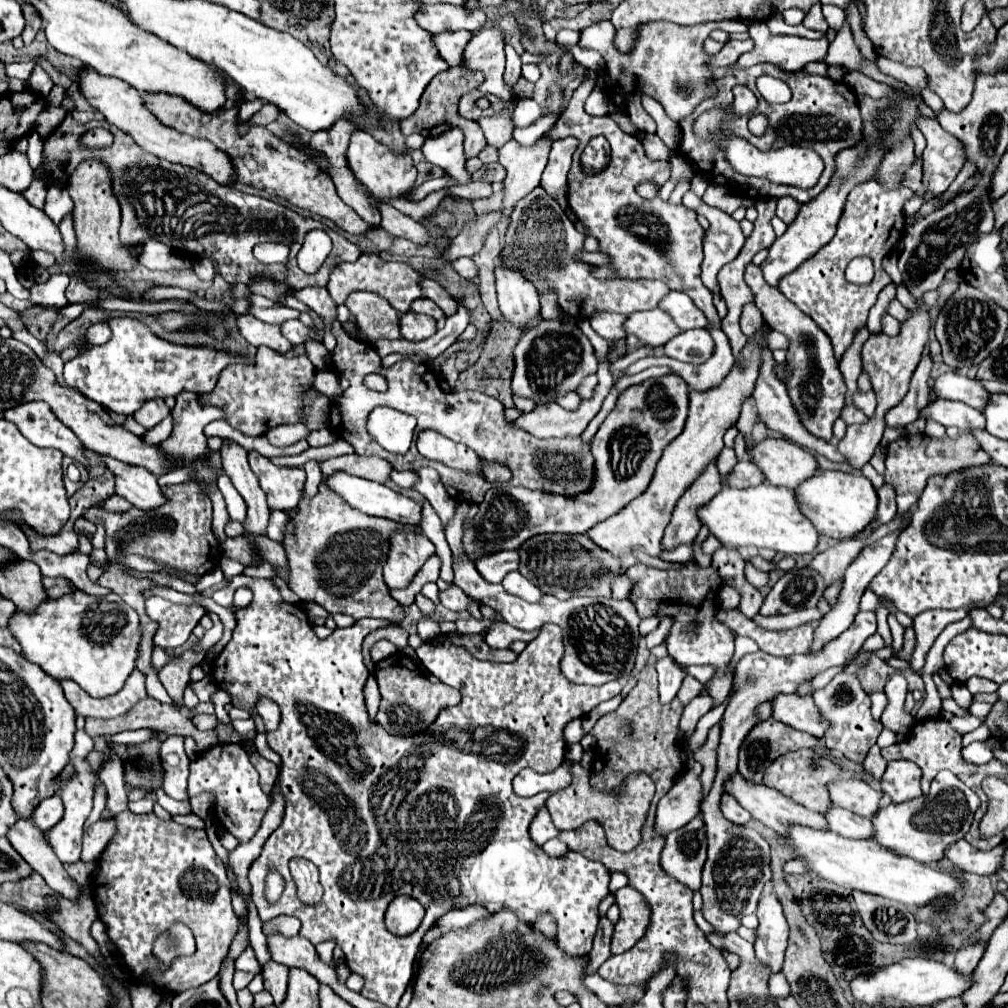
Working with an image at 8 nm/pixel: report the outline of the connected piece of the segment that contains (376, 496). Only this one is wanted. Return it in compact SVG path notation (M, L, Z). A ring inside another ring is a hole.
M333 474L333 478L327 478L327 486L341 494L353 508L369 516L389 518L405 526L421 524L423 506L403 494L397 494L385 484L353 478L349 474Z

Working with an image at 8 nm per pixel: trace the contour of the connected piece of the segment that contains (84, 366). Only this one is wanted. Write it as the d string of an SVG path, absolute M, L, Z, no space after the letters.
M107 318L113 338L65 364L65 384L81 392L85 398L105 406L109 412L131 416L151 398L177 396L181 392L209 394L217 384L219 372L229 364L247 362L243 356L229 356L211 348L175 346L159 340L141 320Z

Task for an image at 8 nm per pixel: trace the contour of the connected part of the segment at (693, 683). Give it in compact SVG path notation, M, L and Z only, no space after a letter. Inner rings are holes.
M686 675L678 691L677 698L682 702L683 706L686 706L693 698L701 693L703 687L703 684L695 678Z

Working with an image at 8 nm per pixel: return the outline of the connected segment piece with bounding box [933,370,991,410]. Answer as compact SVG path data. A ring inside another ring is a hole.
M953 370L939 376L935 380L933 390L935 390L935 394L939 398L961 400L961 402L965 402L965 404L969 404L969 406L973 406L977 410L985 408L987 402L989 402L989 396L991 396L991 392L979 380L969 380L965 376L955 374Z

